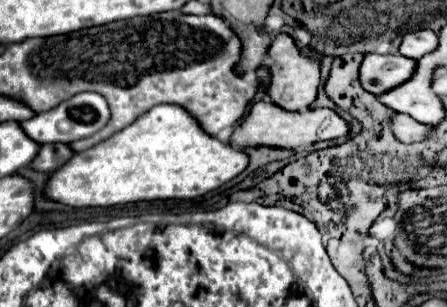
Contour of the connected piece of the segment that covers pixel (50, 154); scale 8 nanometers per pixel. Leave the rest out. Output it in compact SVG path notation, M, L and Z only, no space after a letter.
M45 144L41 146L37 158L31 162L31 166L35 170L41 172L55 172L57 168L61 168L65 164L65 160L71 160L73 148L69 148L69 144Z

